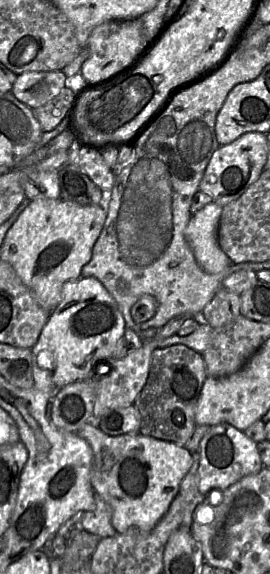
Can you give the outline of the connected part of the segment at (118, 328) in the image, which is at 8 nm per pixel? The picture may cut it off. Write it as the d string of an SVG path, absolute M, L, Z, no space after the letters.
M80 277L63 284L61 301L44 326L40 337L32 347L34 388L42 391L58 391L75 381L89 381L97 365L112 357L116 343L124 337L124 317L117 302L94 277Z

